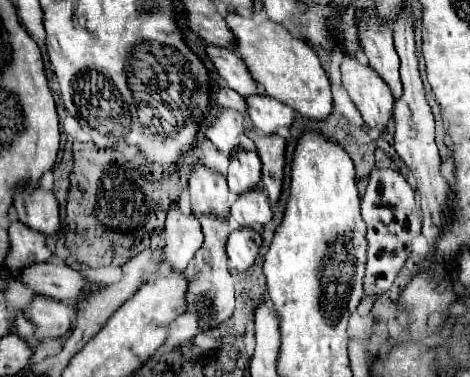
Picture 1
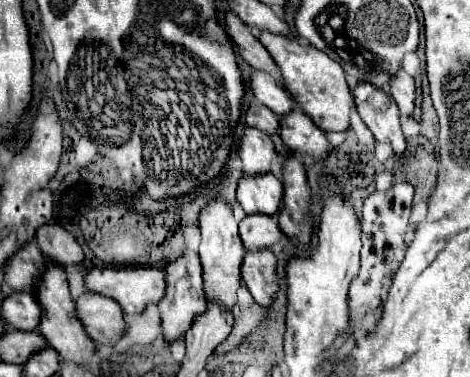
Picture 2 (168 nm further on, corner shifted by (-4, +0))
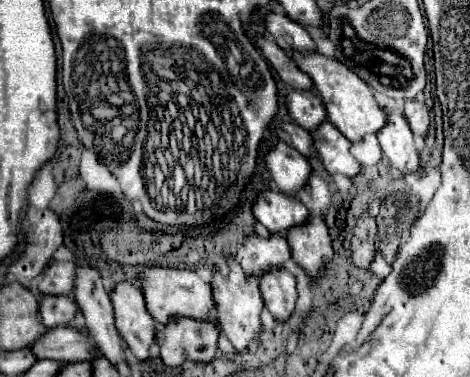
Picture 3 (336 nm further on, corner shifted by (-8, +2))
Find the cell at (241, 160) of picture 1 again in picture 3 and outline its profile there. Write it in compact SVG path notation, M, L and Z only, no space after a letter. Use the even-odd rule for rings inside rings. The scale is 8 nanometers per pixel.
M266 190L254 204L254 216L268 228L270 234L278 234L306 224L310 212L298 198L284 196L278 190Z

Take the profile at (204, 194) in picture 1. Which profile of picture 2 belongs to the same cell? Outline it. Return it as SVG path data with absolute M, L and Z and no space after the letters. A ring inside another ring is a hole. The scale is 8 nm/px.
M216 196L206 202L206 206L200 210L200 260L204 268L204 292L208 300L218 302L220 306L234 308L236 306L236 290L238 290L238 278L240 278L240 262L244 256L244 244L238 234L238 222L232 214L230 204Z

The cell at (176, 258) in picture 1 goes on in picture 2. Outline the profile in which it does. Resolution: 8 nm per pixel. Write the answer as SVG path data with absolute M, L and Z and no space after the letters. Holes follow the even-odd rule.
M184 252L180 258L168 262L168 266L164 266L164 276L166 276L164 278L166 280L166 294L158 302L158 308L160 308L166 340L172 342L190 328L196 314L204 312L206 296L204 296L204 286L202 286L202 262L196 252Z

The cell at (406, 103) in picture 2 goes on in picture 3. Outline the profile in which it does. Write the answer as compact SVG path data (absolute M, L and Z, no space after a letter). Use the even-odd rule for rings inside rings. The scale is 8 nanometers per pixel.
M420 98L408 100L404 114L406 114L406 120L408 120L412 132L418 134L418 136L422 136L422 138L426 138L430 116L428 116L428 108L424 106L424 102Z

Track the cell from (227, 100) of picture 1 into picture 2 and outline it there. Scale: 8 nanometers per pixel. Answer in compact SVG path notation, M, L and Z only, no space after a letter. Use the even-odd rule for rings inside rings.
M250 104L248 110L244 112L244 120L246 120L248 126L260 128L262 132L268 132L268 134L276 134L276 132L278 132L278 120L276 120L276 114L274 114L272 110L268 110L266 106Z

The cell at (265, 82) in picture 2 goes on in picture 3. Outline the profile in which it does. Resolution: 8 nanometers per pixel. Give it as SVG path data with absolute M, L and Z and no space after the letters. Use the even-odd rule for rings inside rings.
M290 90L286 96L290 116L304 128L316 130L326 120L326 108L318 94L308 90Z

